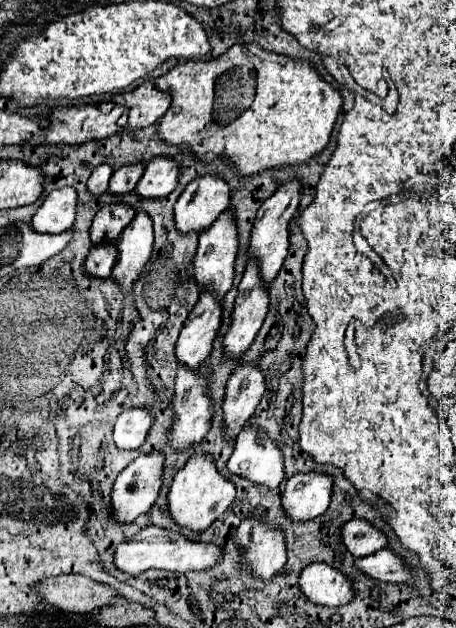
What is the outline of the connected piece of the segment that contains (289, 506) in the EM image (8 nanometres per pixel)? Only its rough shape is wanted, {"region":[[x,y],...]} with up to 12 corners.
{"region":[[299,472],[287,480],[283,508],[311,520],[331,502],[333,476]]}

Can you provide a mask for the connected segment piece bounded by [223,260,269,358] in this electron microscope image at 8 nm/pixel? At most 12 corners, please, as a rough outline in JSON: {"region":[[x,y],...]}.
{"region":[[249,260],[233,320],[223,338],[227,356],[251,346],[267,310],[269,288]]}

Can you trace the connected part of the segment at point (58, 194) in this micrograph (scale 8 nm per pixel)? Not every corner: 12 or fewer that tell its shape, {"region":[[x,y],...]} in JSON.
{"region":[[53,190],[33,230],[65,232],[77,216],[77,192]]}

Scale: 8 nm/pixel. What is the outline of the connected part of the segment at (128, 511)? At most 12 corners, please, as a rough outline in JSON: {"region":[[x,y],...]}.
{"region":[[163,452],[137,456],[115,480],[111,512],[133,522],[163,486]]}

